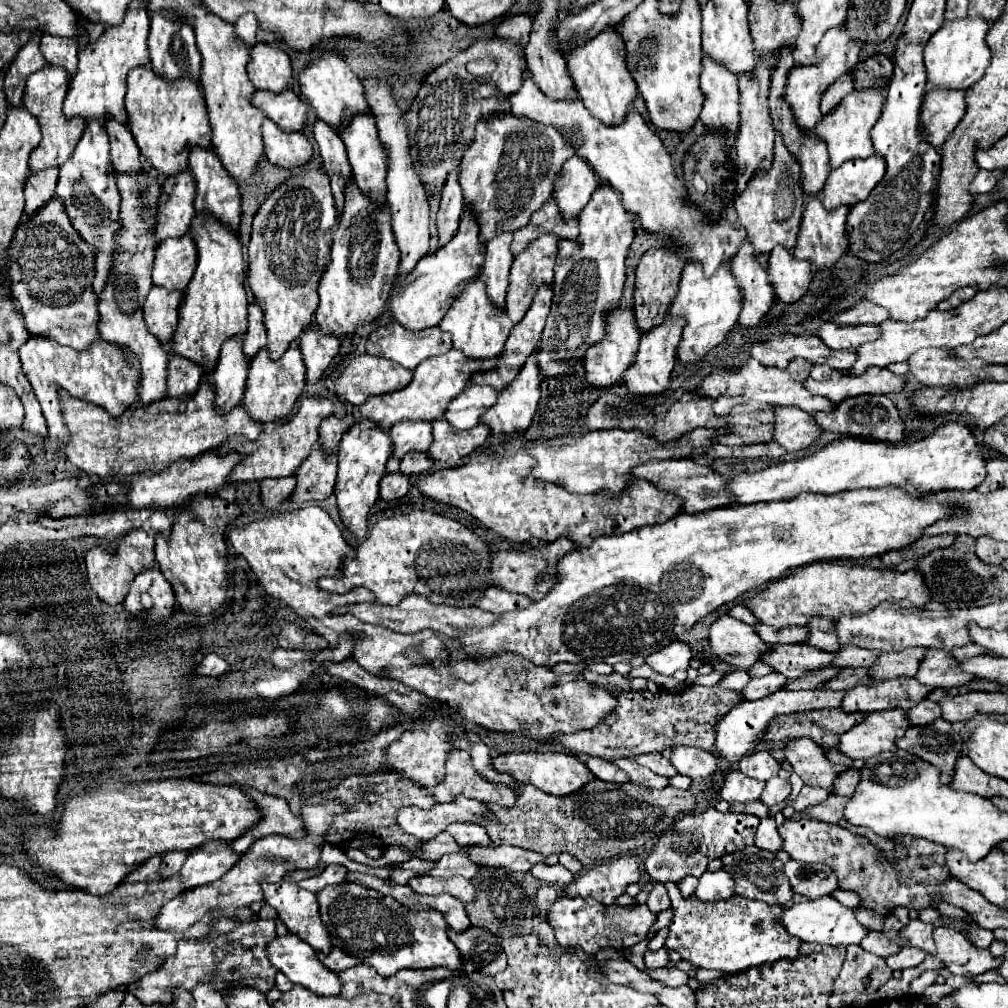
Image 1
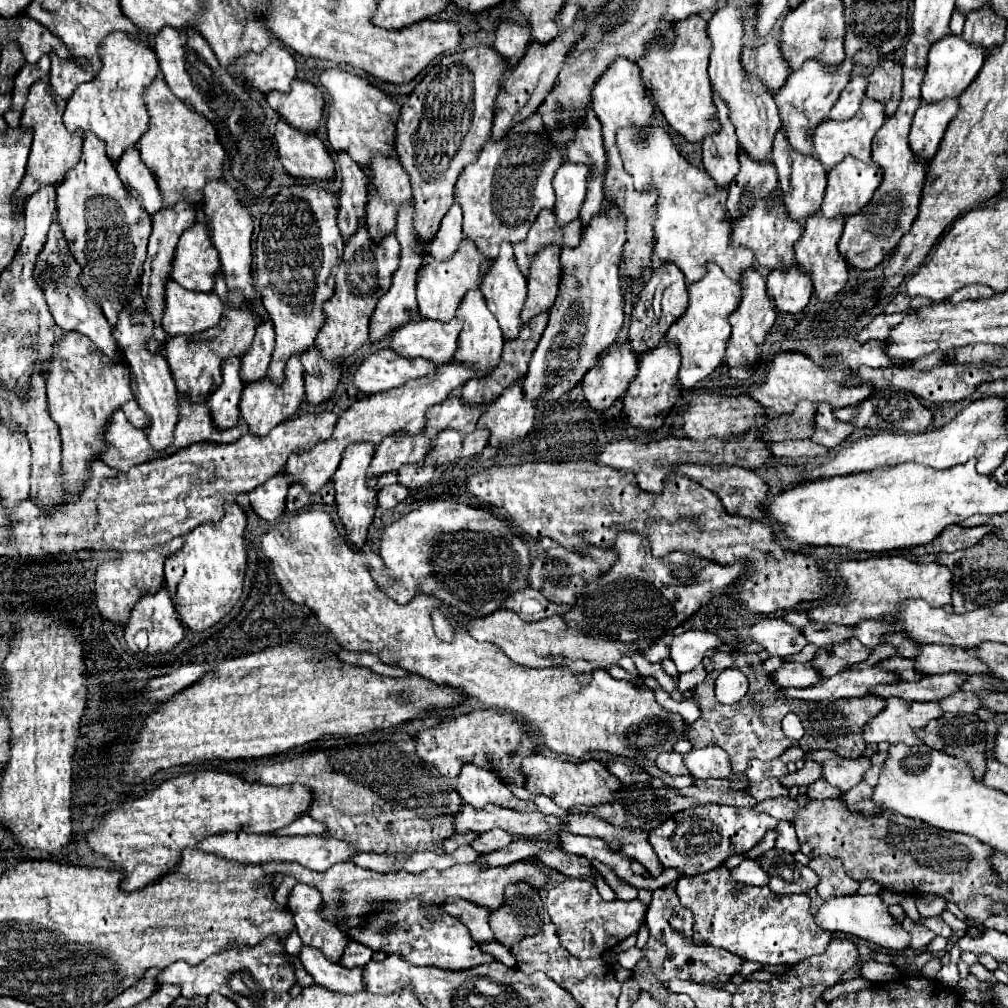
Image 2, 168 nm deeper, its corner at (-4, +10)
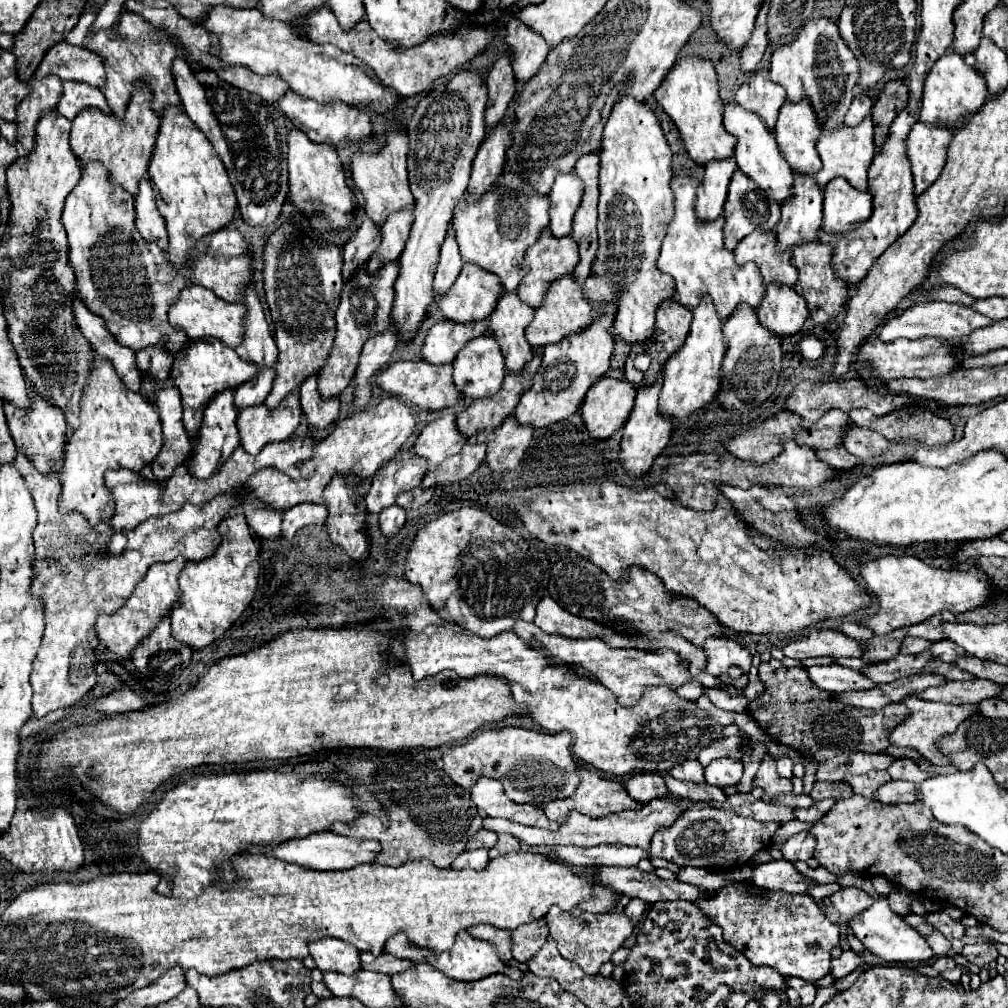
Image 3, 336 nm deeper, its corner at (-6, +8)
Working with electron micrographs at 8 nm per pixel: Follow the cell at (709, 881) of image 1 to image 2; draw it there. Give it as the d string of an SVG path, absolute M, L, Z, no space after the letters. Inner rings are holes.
M755 860L741 862L741 866L733 868L731 874L733 878L737 878L737 882L745 882L751 886L767 886L769 882L769 874Z

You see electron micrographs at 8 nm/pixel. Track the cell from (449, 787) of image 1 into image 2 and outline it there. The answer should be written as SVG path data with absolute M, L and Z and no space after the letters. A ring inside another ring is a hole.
M463 766L457 778L457 792L473 808L483 808L487 804L497 804L501 808L511 808L519 812L531 812L535 806L531 802L519 800L513 792L491 772L479 766Z

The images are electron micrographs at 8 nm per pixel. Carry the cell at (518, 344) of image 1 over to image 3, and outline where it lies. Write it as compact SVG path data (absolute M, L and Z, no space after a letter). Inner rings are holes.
M543 348L535 350L533 358L527 362L527 368L523 368L523 372L507 372L503 386L495 396L477 398L465 408L465 412L459 412L457 414L459 430L471 438L479 430L497 428L499 422L503 422L503 418L515 410L521 394L527 392L527 388L531 388L533 376L541 364L541 354Z

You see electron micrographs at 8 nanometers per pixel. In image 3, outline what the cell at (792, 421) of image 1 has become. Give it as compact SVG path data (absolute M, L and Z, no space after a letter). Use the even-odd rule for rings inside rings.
M855 424L847 426L847 430L843 432L843 442L841 442L841 446L847 452L851 452L853 456L857 456L861 460L877 456L879 452L883 452L887 448L887 444L889 442L881 434L855 426Z

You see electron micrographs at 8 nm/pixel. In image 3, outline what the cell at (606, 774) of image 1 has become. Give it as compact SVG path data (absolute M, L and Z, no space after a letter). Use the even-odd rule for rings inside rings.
M641 772L641 774L631 776L625 788L637 802L649 802L653 798L661 798L667 794L663 778L655 772Z

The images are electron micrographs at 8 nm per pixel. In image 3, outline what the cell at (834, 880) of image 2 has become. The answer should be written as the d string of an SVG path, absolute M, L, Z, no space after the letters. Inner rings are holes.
M841 886L839 892L831 894L829 896L833 908L841 914L841 916L857 916L859 912L867 910L873 902L873 898L863 892L861 888L855 888L855 886Z

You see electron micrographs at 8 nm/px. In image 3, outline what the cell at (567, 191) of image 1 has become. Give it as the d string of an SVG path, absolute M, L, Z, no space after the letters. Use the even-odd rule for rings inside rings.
M573 172L559 174L549 192L551 198L551 232L561 238L571 234L571 220L575 216L575 208L579 208L583 198L583 182Z

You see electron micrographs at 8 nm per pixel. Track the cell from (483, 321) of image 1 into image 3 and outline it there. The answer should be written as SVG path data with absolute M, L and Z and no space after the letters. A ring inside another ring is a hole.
M493 334L471 340L453 362L453 384L469 398L493 396L499 392L503 378L503 354Z

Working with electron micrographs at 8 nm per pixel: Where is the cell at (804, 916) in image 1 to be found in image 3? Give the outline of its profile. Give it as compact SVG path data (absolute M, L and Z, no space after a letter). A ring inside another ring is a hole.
M875 898L873 904L871 904L871 908L867 908L865 912L861 912L859 916L855 916L855 918L849 920L849 928L853 930L855 938L859 938L861 944L869 952L881 956L885 962L921 964L921 962L927 962L929 958L933 958L933 950L923 940L923 936L919 932L915 932L911 926L907 926L903 922L903 918L889 908L887 898Z

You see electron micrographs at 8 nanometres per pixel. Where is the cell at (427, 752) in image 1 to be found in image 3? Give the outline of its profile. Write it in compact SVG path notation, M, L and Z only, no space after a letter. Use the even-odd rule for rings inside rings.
M483 726L483 730L469 736L465 744L445 746L441 762L451 780L467 790L477 782L477 778L489 776L503 782L511 800L541 806L543 802L571 796L579 784L571 742L571 734L567 732L543 734L519 726Z

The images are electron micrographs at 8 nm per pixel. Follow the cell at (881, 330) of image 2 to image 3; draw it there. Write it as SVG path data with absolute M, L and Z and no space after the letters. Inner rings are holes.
M929 302L925 306L913 306L903 310L899 316L891 318L889 322L885 322L879 328L877 338L885 344L889 344L891 340L897 338L907 338L907 340L919 340L925 336L933 336L933 338L941 338L941 340L963 340L969 332L973 332L975 328L987 326L993 320L989 320L987 316L971 310L969 306L959 306L959 304L947 304L947 302Z

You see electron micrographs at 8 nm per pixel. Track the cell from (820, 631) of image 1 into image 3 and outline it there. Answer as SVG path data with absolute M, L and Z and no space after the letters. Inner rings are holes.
M937 614L933 616L933 620L925 620L921 624L915 624L915 626L909 626L907 628L907 636L919 636L919 638L925 638L925 640L941 640L943 634L941 634L941 628L939 624L943 622L943 618Z

